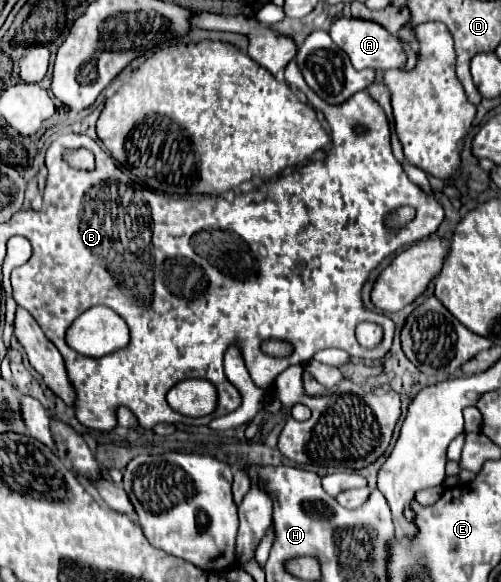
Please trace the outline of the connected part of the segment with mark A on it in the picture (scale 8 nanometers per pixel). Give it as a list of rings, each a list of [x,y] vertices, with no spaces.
[[[340,16],[332,24],[328,34],[330,34],[332,42],[348,54],[348,58],[356,70],[364,70],[364,68],[390,70],[390,68],[400,68],[406,62],[406,54],[404,54],[400,42],[384,26],[380,26],[376,22],[360,20],[360,18],[352,18],[352,16]]]

